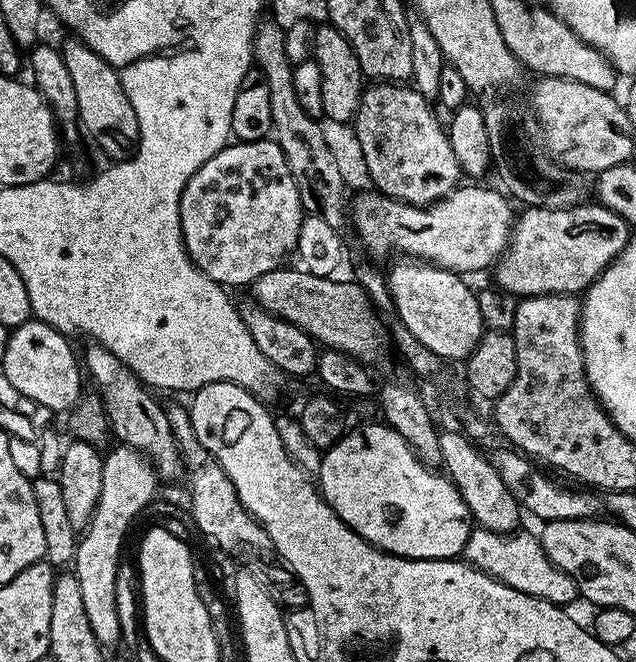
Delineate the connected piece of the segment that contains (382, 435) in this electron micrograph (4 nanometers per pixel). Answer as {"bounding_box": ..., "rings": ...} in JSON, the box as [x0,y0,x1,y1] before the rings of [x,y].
{"bounding_box":[318,422,474,560],"rings":[[[377,422],[377,424],[364,424],[361,428],[354,429],[353,432],[352,429],[345,431],[344,437],[321,456],[324,457],[320,460],[320,480],[318,479],[320,495],[334,510],[334,514],[338,514],[338,518],[342,518],[342,522],[346,522],[346,526],[350,526],[350,530],[354,530],[354,534],[358,534],[363,540],[370,542],[376,548],[381,548],[384,552],[395,556],[405,556],[408,560],[455,560],[463,553],[466,542],[472,533],[474,521],[472,512],[466,506],[462,494],[458,494],[458,490],[452,485],[447,475],[435,476],[432,473],[435,471],[416,457],[414,450],[402,438],[402,434],[398,434],[390,425]]]}

